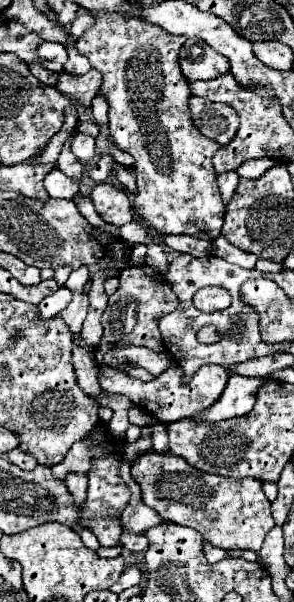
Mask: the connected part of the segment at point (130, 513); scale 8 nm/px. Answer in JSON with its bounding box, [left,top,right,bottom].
[120,482,164,534]

